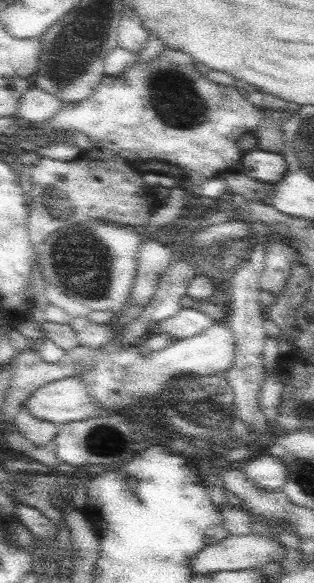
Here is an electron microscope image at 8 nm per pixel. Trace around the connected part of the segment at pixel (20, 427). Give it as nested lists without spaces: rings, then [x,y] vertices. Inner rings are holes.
[[[21,405],[16,417],[16,431],[22,433],[27,439],[37,446],[53,445],[58,429],[54,423],[34,417],[30,410]]]

